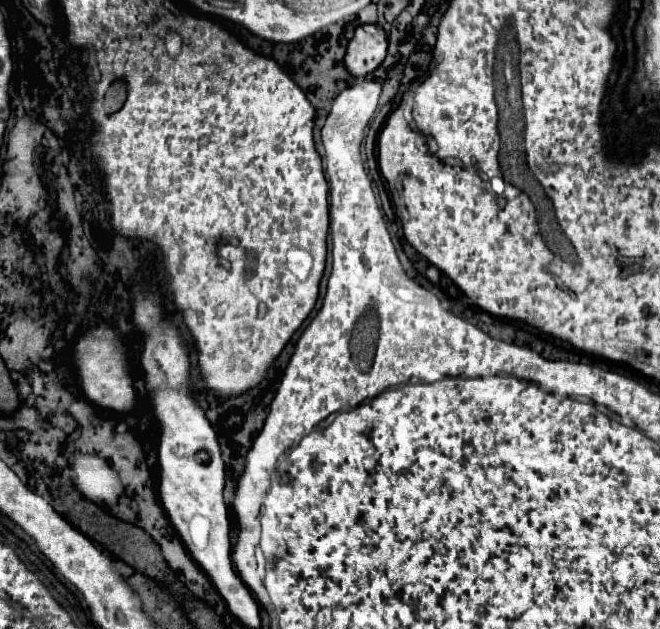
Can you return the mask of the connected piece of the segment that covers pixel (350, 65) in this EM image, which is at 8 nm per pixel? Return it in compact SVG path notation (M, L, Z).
M363 24L355 30L355 36L349 40L347 54L345 54L345 66L347 70L363 78L387 56L387 32L377 24Z

